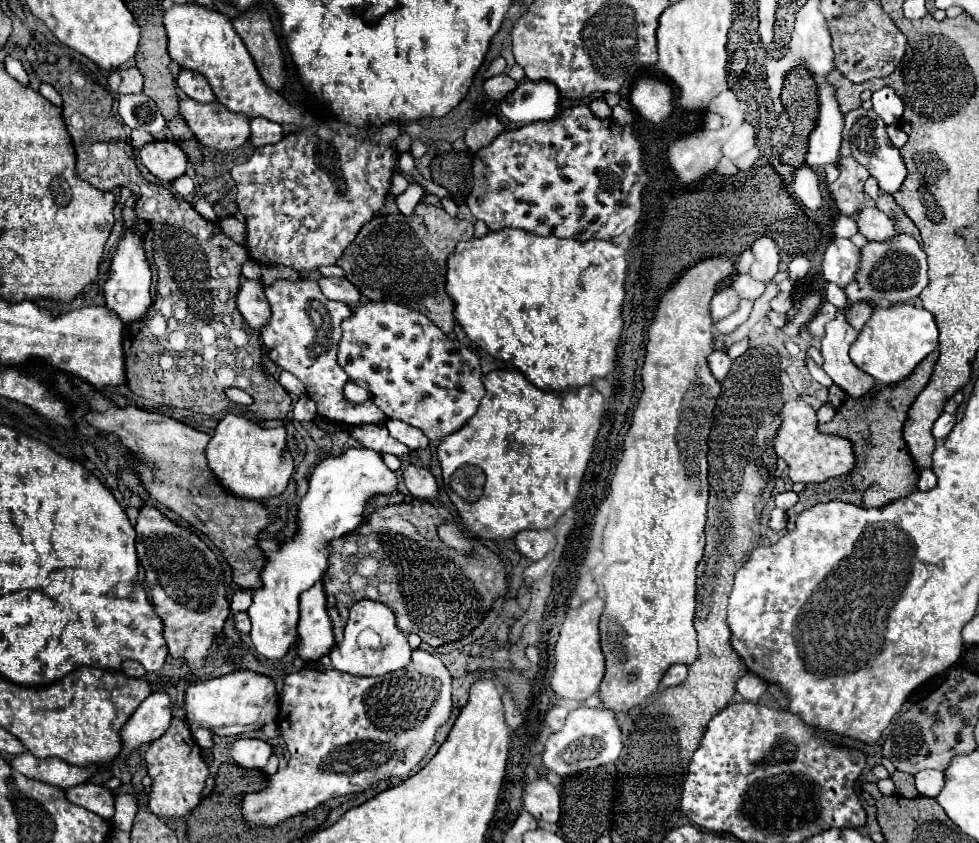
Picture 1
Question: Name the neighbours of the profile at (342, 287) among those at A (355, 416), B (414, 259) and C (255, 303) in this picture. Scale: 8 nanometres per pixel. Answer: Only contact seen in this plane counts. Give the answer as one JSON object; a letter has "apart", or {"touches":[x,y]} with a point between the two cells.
{"A":{"touches":[332,299]},"B":{"touches":[353,285]},"C":"apart"}

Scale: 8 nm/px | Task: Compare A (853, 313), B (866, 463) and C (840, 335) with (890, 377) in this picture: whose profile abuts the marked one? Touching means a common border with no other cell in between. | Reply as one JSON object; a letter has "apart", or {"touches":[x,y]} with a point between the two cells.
{"A":{"touches":[866,321]},"B":{"touches":[910,373]},"C":{"touches":[856,365]}}

